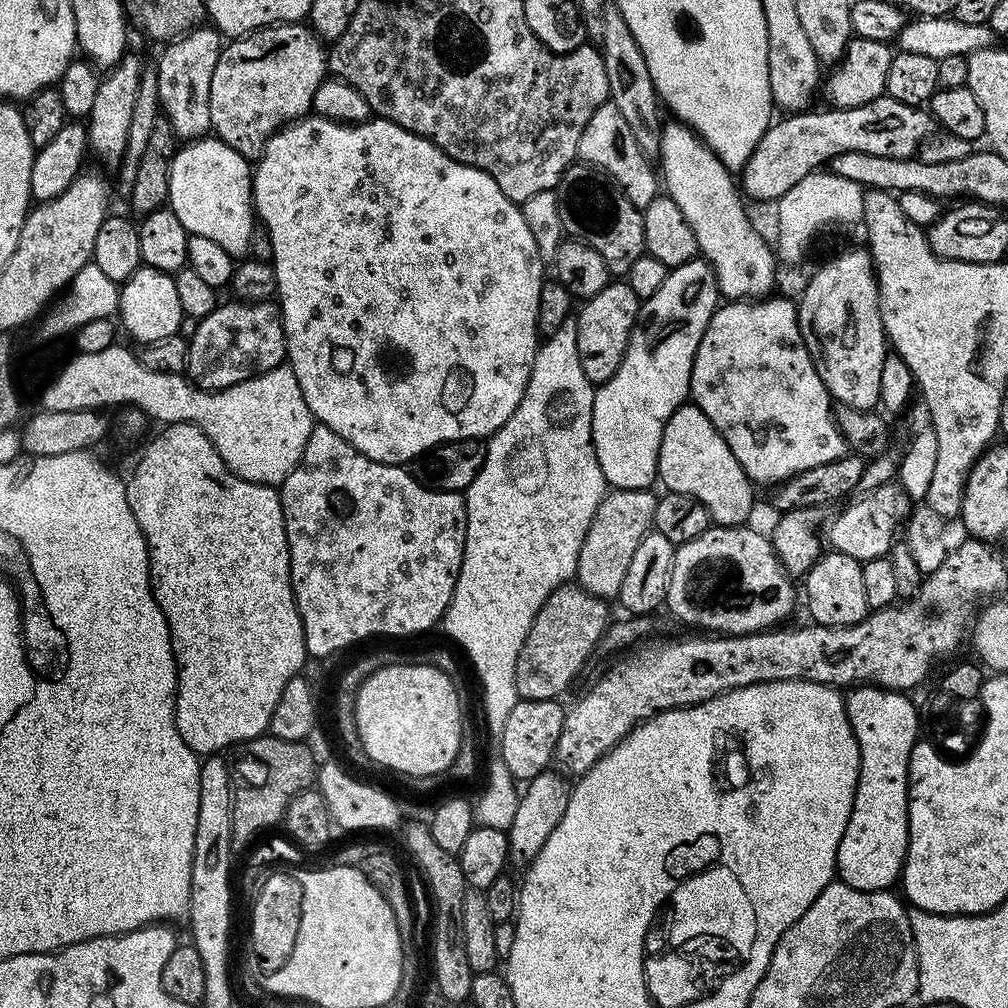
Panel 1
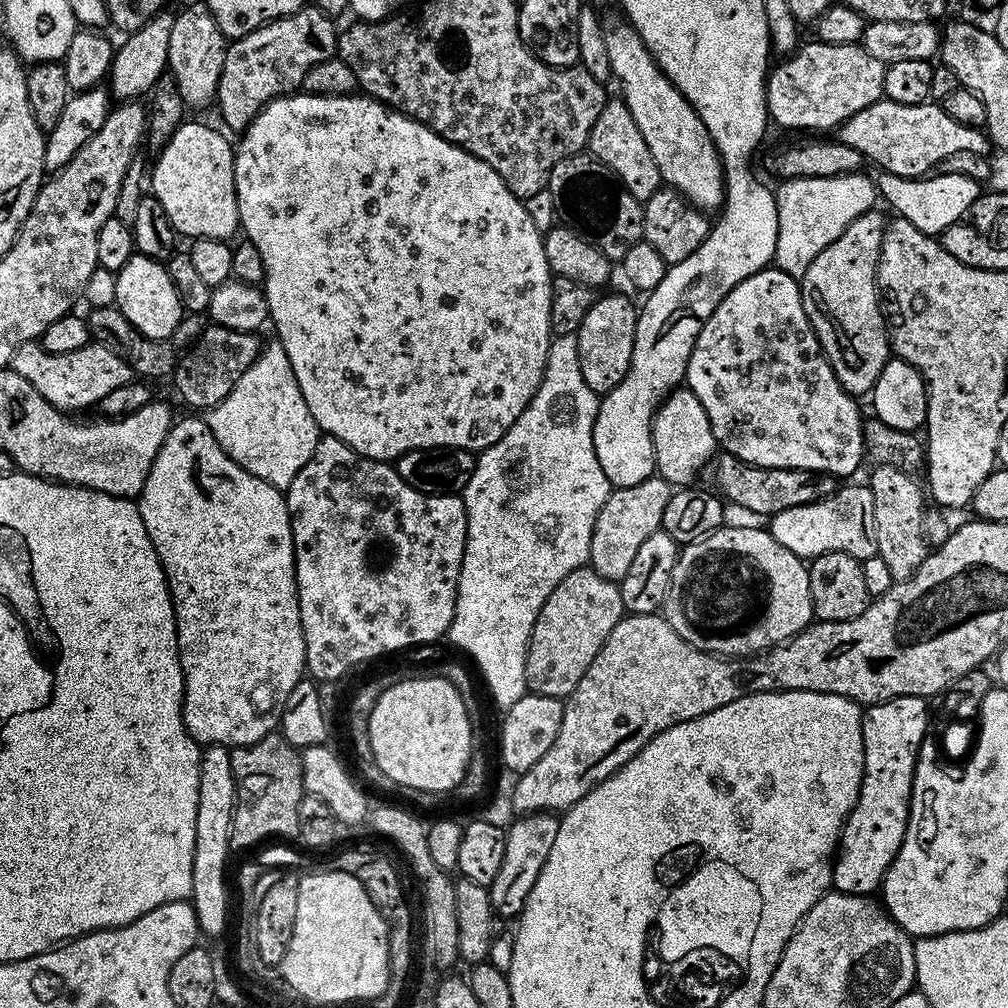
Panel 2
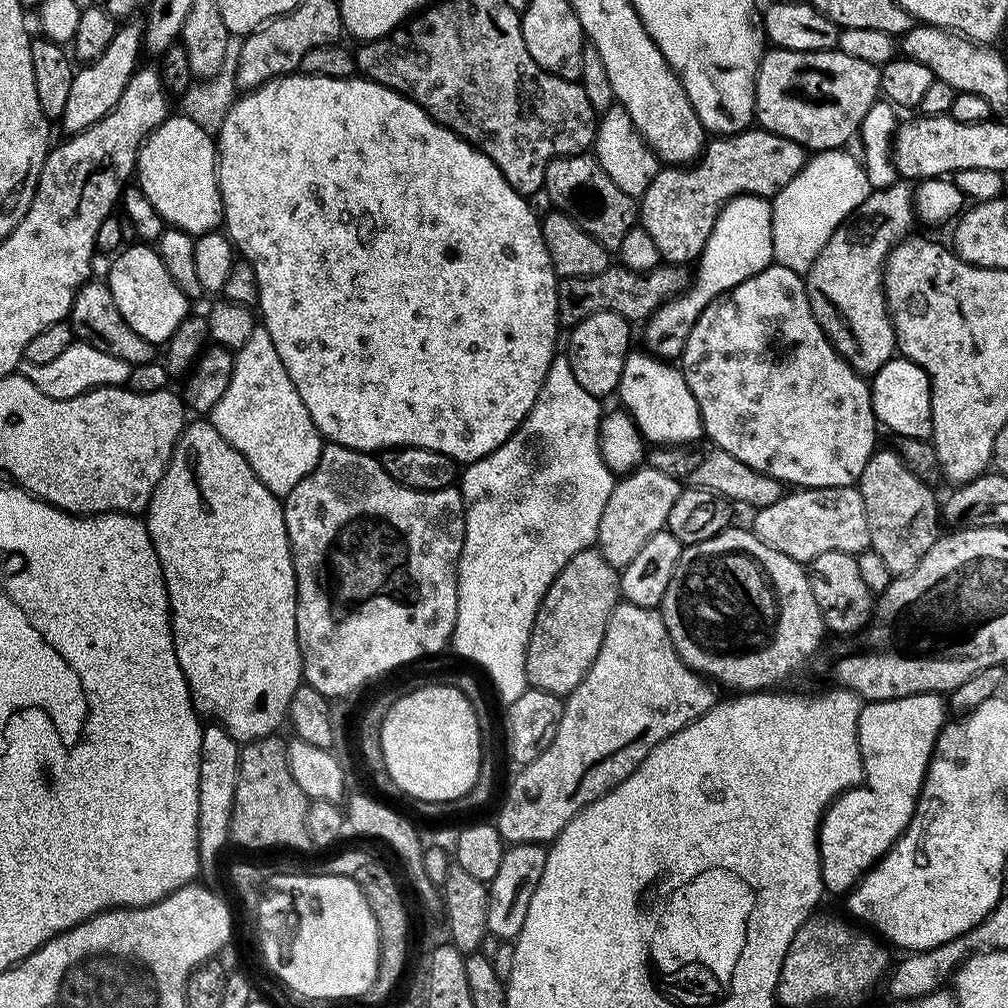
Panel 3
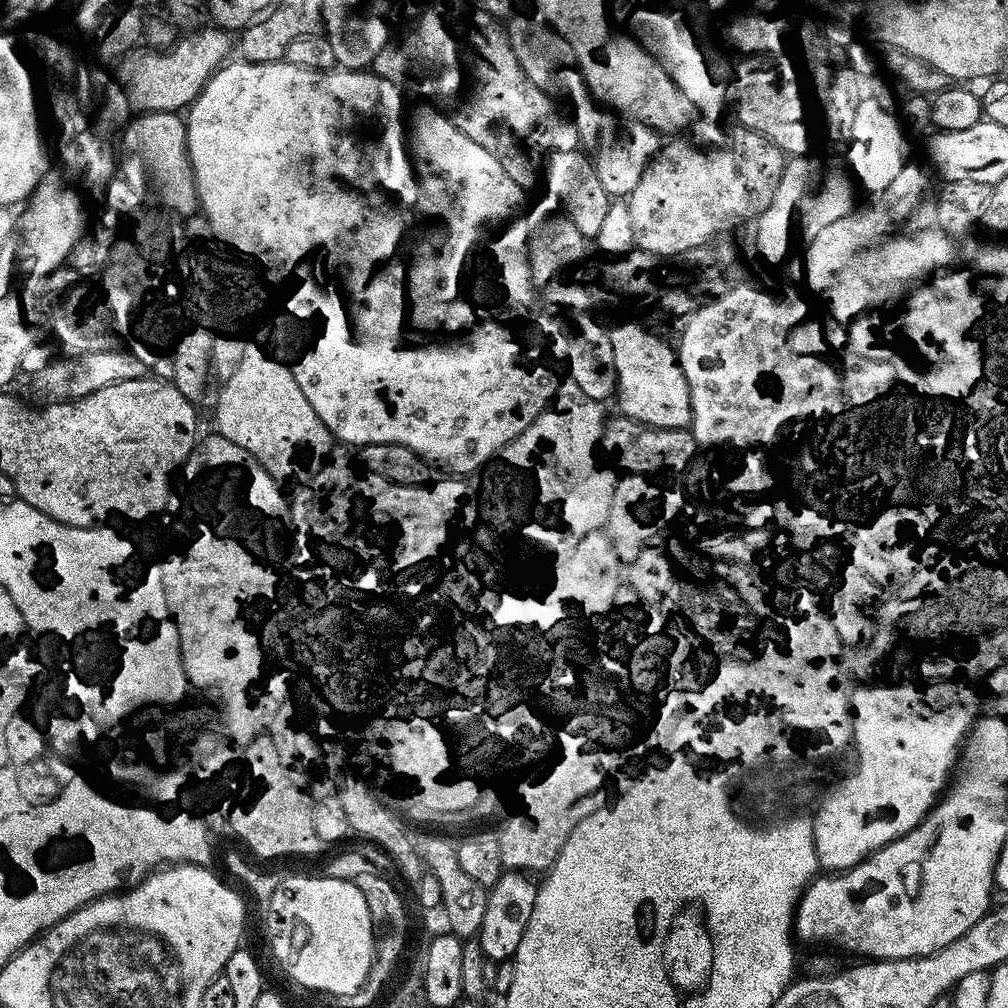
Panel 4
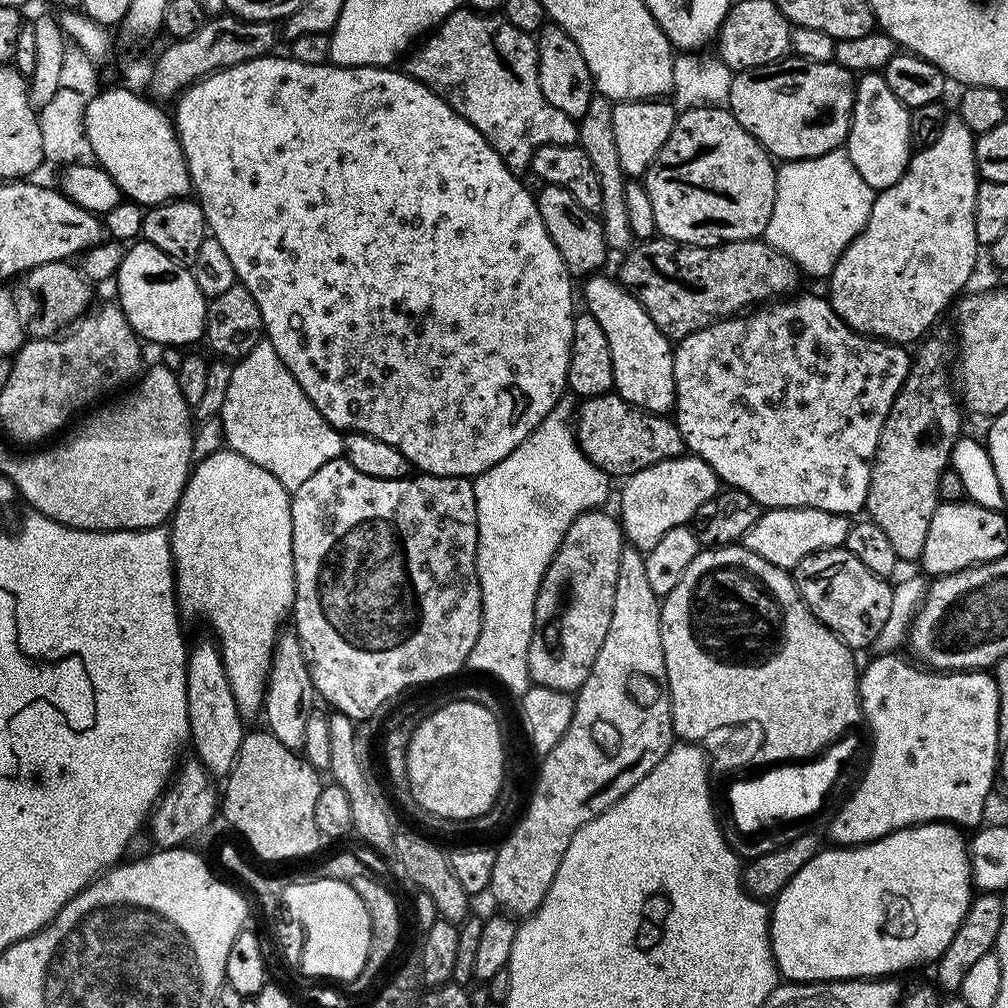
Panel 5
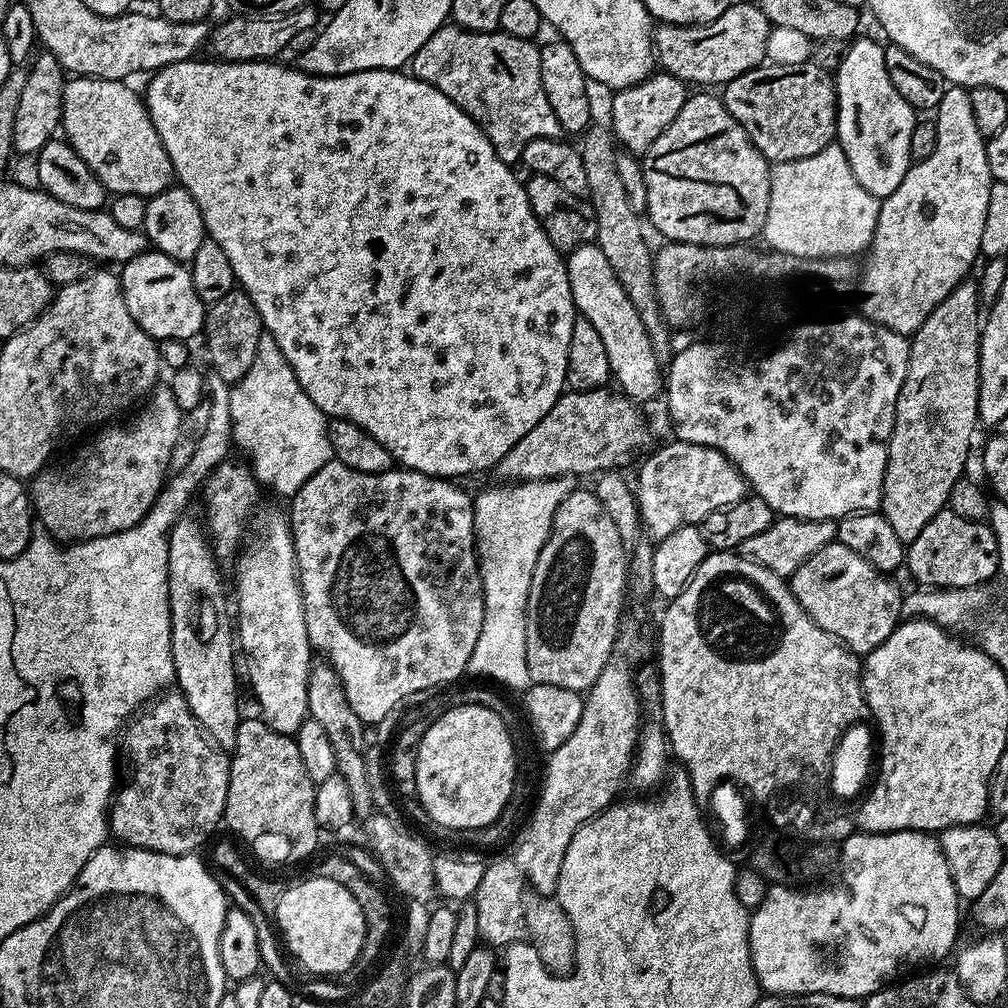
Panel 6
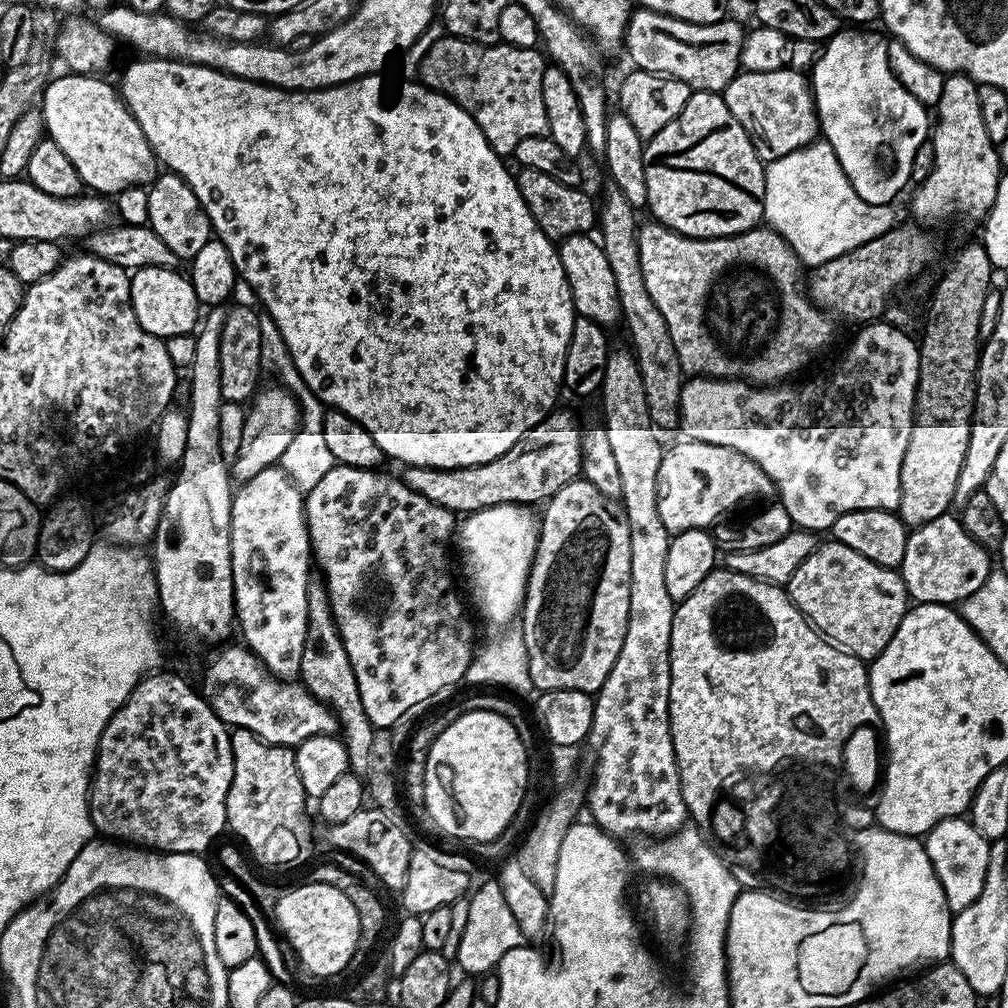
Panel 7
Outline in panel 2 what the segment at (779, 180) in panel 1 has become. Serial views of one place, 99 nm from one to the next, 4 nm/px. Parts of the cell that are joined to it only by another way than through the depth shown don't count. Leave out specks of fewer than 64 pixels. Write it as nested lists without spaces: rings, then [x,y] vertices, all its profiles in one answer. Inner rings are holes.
[[[887,98],[866,106],[866,110],[858,110],[858,114],[840,125],[838,139],[861,152],[865,161],[873,160],[877,169],[895,176],[913,178],[931,173],[943,160],[950,158],[950,154],[962,154],[962,150],[970,150],[970,154],[983,156],[990,148],[990,141],[981,129],[954,122],[954,118],[950,118],[950,114],[946,114],[939,103],[906,106]]]

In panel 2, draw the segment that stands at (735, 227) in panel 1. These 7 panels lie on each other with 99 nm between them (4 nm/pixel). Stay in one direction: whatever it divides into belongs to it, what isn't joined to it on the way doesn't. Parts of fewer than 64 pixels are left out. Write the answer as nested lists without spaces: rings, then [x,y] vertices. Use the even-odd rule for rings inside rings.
[[[627,22],[609,27],[604,33],[606,51],[610,54],[612,75],[620,79],[624,104],[634,114],[634,123],[642,133],[650,154],[658,165],[660,179],[676,189],[688,203],[701,210],[716,208],[726,200],[726,168],[718,150],[694,106],[675,88],[660,69],[635,28]]]

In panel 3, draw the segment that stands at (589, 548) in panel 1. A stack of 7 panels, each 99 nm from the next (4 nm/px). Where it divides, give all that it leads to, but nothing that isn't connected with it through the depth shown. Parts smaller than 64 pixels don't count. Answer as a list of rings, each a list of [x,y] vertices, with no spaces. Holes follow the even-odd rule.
[[[641,466],[635,472],[621,475],[606,498],[606,510],[602,510],[602,522],[598,522],[595,547],[617,570],[630,566],[630,561],[638,555],[638,550],[650,542],[656,532],[665,531],[674,498],[682,491],[680,481],[661,470]]]

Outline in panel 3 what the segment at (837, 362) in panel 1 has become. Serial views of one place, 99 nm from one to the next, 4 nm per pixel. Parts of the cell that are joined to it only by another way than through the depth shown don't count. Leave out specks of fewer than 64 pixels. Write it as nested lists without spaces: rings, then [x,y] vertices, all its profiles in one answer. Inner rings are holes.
[[[897,182],[889,188],[869,191],[862,206],[853,210],[851,216],[834,230],[830,242],[822,246],[818,258],[806,273],[804,289],[808,291],[814,318],[828,335],[828,341],[834,345],[839,356],[865,378],[875,376],[876,371],[887,360],[891,360],[897,351],[896,332],[892,329],[892,318],[888,314],[888,301],[884,299],[884,263],[894,245],[913,231],[912,220],[914,192],[907,183]]]

